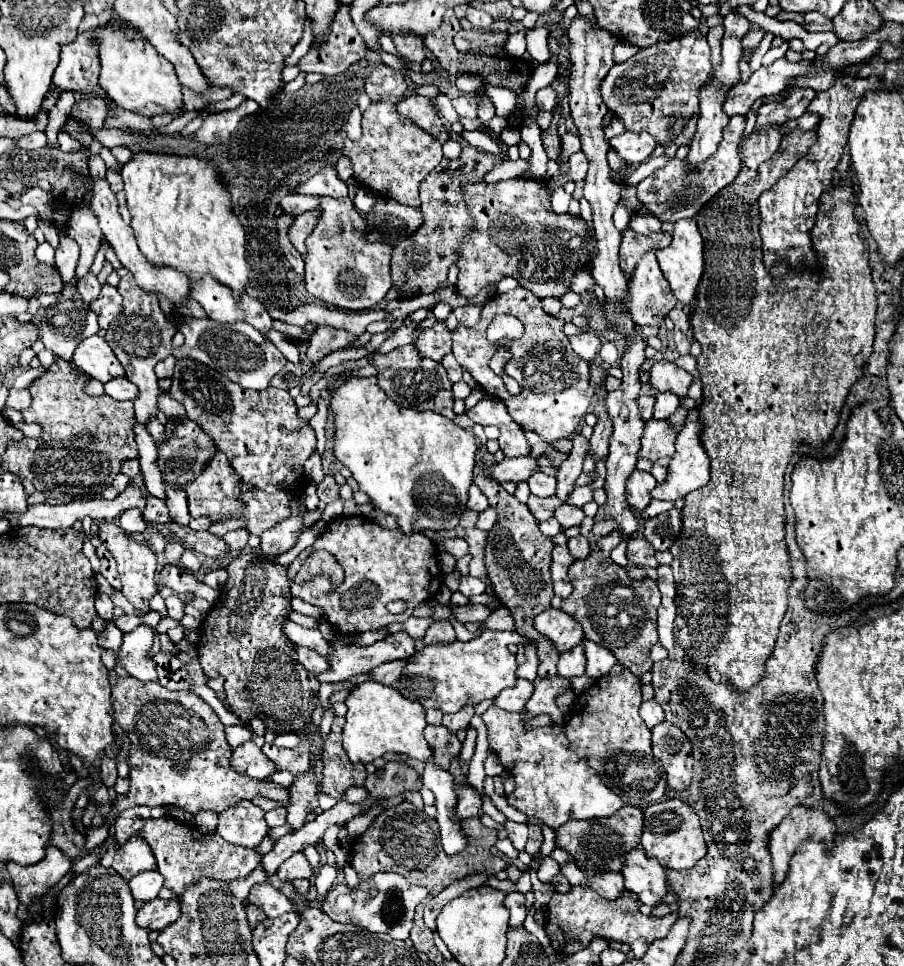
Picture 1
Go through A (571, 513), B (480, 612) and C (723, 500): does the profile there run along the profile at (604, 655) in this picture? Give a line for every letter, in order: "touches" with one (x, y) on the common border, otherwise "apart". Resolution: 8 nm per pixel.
A: apart
B: apart
C: apart

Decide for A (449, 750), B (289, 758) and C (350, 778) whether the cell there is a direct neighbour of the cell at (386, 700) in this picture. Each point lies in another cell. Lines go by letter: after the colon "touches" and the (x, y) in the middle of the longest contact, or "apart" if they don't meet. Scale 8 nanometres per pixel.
A: touches (426, 741)
B: apart
C: touches (345, 749)

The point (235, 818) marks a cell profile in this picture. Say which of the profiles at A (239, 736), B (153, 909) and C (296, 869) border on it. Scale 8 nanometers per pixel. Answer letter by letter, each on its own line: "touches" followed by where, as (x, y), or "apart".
A: apart
B: apart
C: apart

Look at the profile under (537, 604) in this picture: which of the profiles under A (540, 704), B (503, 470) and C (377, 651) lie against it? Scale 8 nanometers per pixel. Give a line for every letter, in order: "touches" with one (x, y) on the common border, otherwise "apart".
A: touches (546, 679)
B: touches (492, 476)
C: apart

